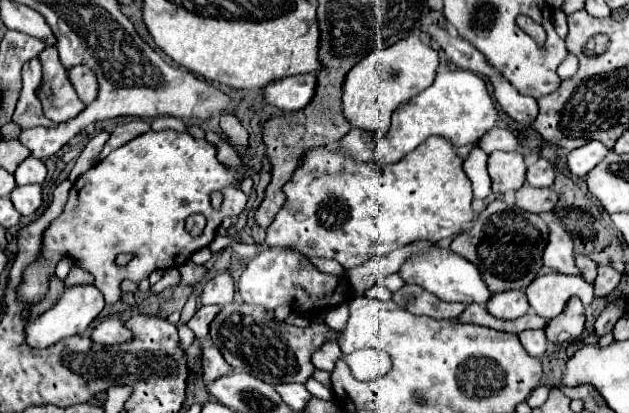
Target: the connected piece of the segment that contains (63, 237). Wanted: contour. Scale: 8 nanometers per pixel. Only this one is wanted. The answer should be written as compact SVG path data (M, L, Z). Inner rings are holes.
M149 130L137 136L133 142L127 142L125 146L113 150L103 162L95 164L83 176L77 178L65 204L65 212L49 226L49 232L45 234L45 252L53 252L53 260L39 260L37 268L29 268L29 272L25 272L25 284L21 284L19 288L21 300L25 302L25 306L29 306L31 302L37 302L41 300L41 296L45 296L45 280L49 280L49 272L55 272L55 264L61 256L73 258L73 262L79 262L81 268L89 270L95 276L95 286L103 292L107 304L113 304L121 298L121 280L133 280L139 284L157 268L167 270L185 264L193 252L211 244L225 216L231 218L245 210L247 196L241 192L241 182L249 176L247 170L247 164L239 164L235 168L221 164L217 160L217 148L205 138L193 138L187 130ZM215 190L221 190L225 194L225 200L219 210L213 210L209 202L209 196ZM195 212L207 218L207 226L199 236L191 236L185 230L185 220ZM121 252L133 254L131 262L123 268L115 264L115 256Z

